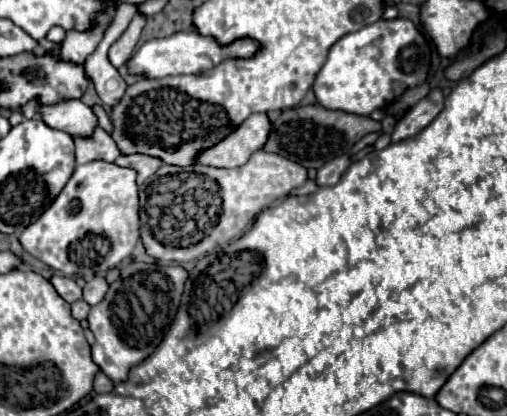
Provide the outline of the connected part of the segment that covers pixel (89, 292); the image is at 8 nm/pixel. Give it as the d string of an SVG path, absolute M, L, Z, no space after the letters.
M94 277L90 279L86 285L84 285L84 301L88 305L98 305L102 301L102 297L106 295L106 289L108 289L108 281L104 277Z

